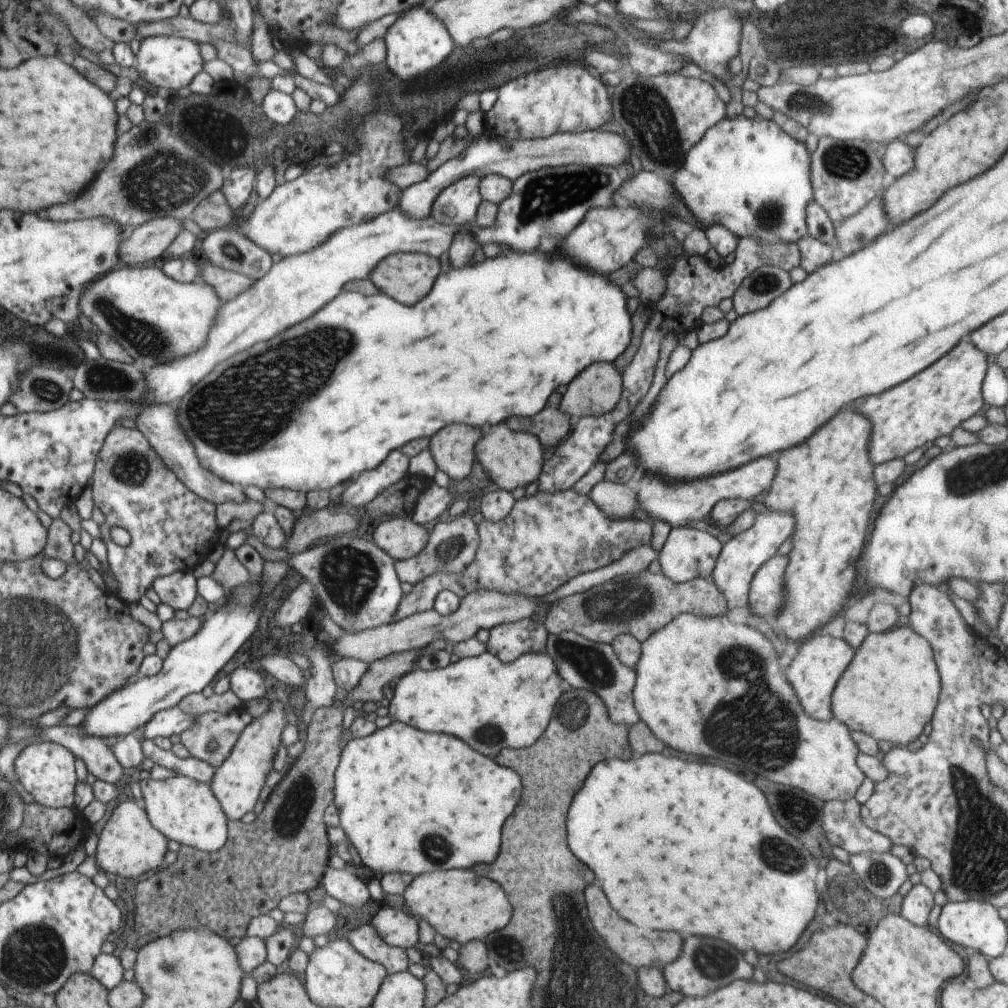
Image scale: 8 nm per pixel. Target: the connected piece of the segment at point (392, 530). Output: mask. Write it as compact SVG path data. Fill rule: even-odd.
M391 517L376 527L373 539L386 554L401 561L416 556L428 544L429 533L411 517Z

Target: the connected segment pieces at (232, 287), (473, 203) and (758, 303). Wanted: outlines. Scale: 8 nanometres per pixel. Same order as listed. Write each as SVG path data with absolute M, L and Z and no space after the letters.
M202 262L201 268L199 278L217 290L223 303L234 300L256 282L249 276L218 268L208 262Z
M471 174L448 185L436 197L431 216L443 225L472 224L480 202L479 182L486 175Z
M762 265L754 269L732 296L733 308L738 316L766 308L793 285L788 270L778 266Z

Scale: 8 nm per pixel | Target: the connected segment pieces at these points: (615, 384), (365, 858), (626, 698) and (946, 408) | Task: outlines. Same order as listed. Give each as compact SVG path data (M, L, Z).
M592 363L562 390L560 410L568 416L599 417L615 408L622 391L623 378L613 363Z
M393 721L385 728L376 729L367 737L354 737L346 744L335 770L334 794L333 801L340 815L340 825L345 830L346 838L356 848L361 862L380 874L408 872L415 877L416 874L432 872L432 858L434 858L434 872L450 870L450 868L472 868L474 864L494 862L498 856L498 850L500 850L500 830L502 830L506 818L514 812L514 808L520 802L522 784L520 784L520 776L516 772L498 766L494 760L490 760L488 756L482 756L480 752L474 752L466 742L462 742L456 736L420 732L420 730L416 730L416 727L402 721Z
M564 630L557 635L548 635L546 650L552 657L553 663L556 663L566 686L595 692L604 701L613 723L629 728L640 722L633 703L633 690L636 684L635 670L618 660L611 645L588 640L574 630Z
M964 338L944 358L900 386L878 396L856 400L856 410L868 416L873 426L869 455L875 466L903 458L919 446L950 435L967 418L974 416L985 403L982 383L991 359L971 340Z

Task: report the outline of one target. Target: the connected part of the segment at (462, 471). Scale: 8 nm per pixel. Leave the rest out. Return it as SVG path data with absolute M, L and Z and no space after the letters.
M448 424L431 436L431 450L437 468L450 479L462 480L472 472L476 443L483 437L481 429L466 424Z

